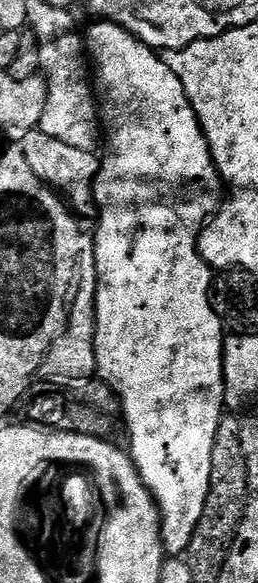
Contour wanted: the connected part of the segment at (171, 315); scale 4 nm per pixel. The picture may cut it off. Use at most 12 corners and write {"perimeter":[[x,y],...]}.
{"perimeter":[[95,22],[95,367],[186,553],[225,415],[219,174],[156,49]]}

